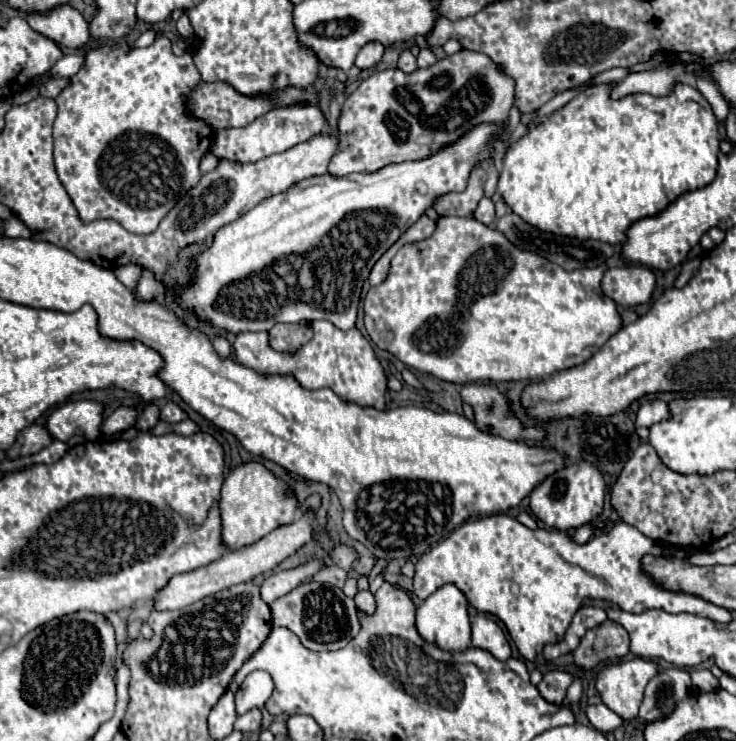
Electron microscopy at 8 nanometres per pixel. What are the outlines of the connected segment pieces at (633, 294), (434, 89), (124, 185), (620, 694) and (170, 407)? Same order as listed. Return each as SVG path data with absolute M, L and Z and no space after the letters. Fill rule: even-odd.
M608 267L602 277L602 293L618 305L634 307L648 303L654 289L654 275L646 267Z
M462 49L428 69L402 73L384 69L364 79L342 105L338 123L340 151L328 171L336 177L356 171L378 171L388 163L424 159L456 141L478 123L506 125L514 101L514 79L506 77L490 57Z
M158 37L154 41L154 45L150 45L146 49L132 49L130 51L126 43L120 43L120 45L96 47L96 49L90 49L86 53L86 65L72 77L70 85L56 97L58 117L54 121L54 161L56 161L56 171L60 175L62 185L68 189L72 201L76 201L78 215L80 215L80 219L84 223L90 223L90 221L96 221L96 219L114 219L128 231L154 233L158 223L164 219L164 215L176 205L178 197L186 195L200 181L198 163L210 151L214 131L206 123L190 117L188 111L186 111L186 95L198 81L200 81L200 73L198 73L198 69L194 65L192 55L186 51L184 55L176 57L172 53L172 43L166 37Z
M640 657L624 659L618 665L606 667L598 675L596 689L606 707L610 707L622 719L634 719L642 703L644 687L656 673L658 669L652 661Z
M168 401L160 411L160 419L168 423L178 423L178 421L184 421L186 417L188 417L186 411L182 411L174 401Z

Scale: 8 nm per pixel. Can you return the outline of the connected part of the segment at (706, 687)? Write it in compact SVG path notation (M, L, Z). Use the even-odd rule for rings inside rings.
M690 669L690 677L696 691L716 691L720 687L718 679L708 669Z

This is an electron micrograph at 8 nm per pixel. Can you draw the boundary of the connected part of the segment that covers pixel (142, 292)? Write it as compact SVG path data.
M142 269L142 275L134 287L134 297L138 301L154 301L158 295L164 295L168 287L154 277L150 269Z

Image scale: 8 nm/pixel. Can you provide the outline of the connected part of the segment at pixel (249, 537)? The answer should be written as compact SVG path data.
M248 461L234 467L224 479L220 511L222 511L222 541L230 551L234 551L240 549L242 545L258 541L260 537L268 535L280 525L292 523L298 515L298 499L292 493L292 489L282 479L278 479L270 469L266 469L258 461Z

